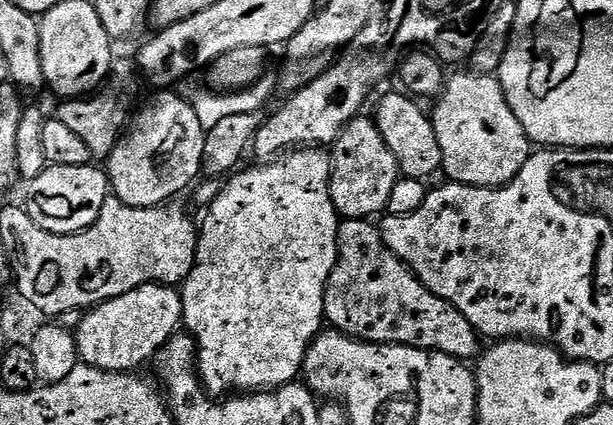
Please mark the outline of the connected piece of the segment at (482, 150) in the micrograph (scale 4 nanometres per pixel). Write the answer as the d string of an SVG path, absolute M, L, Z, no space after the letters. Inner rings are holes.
M475 70L460 72L449 79L444 91L431 109L430 119L438 146L442 150L442 171L453 184L475 188L502 188L526 166L534 151L522 122L514 118L514 110L506 102L499 79Z

